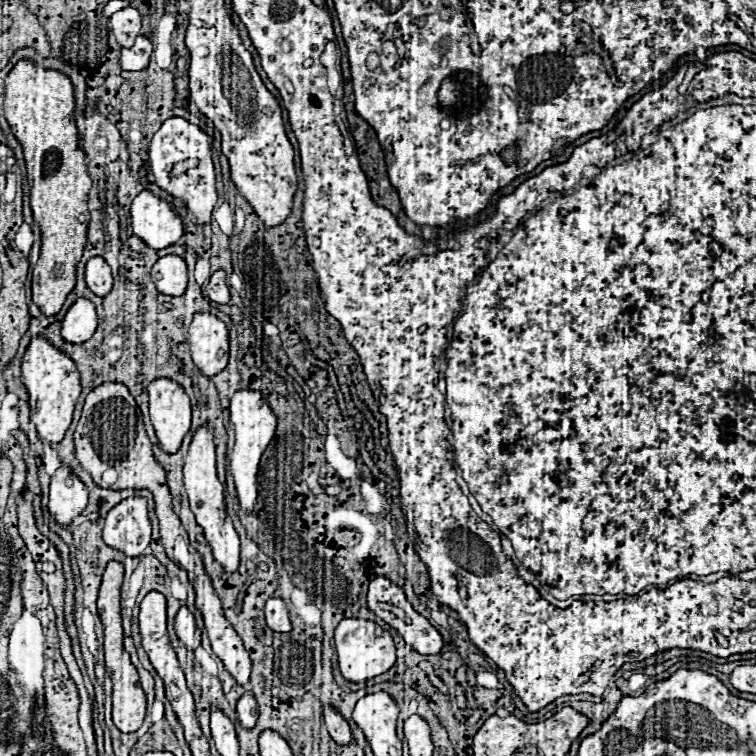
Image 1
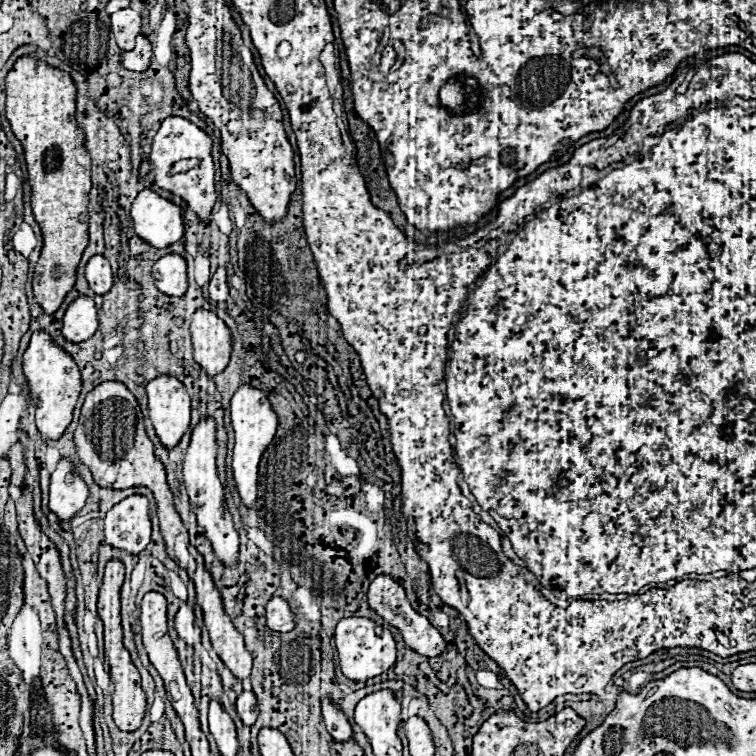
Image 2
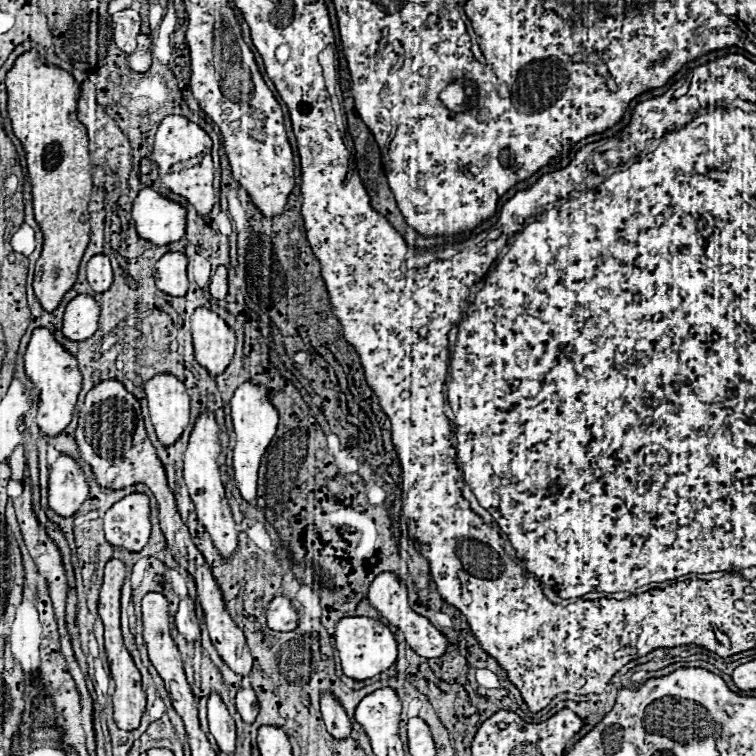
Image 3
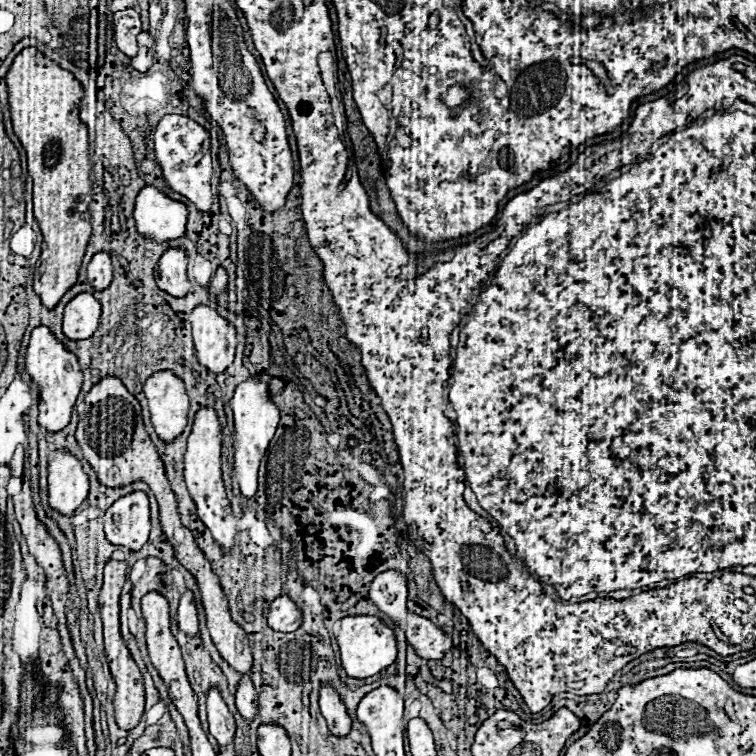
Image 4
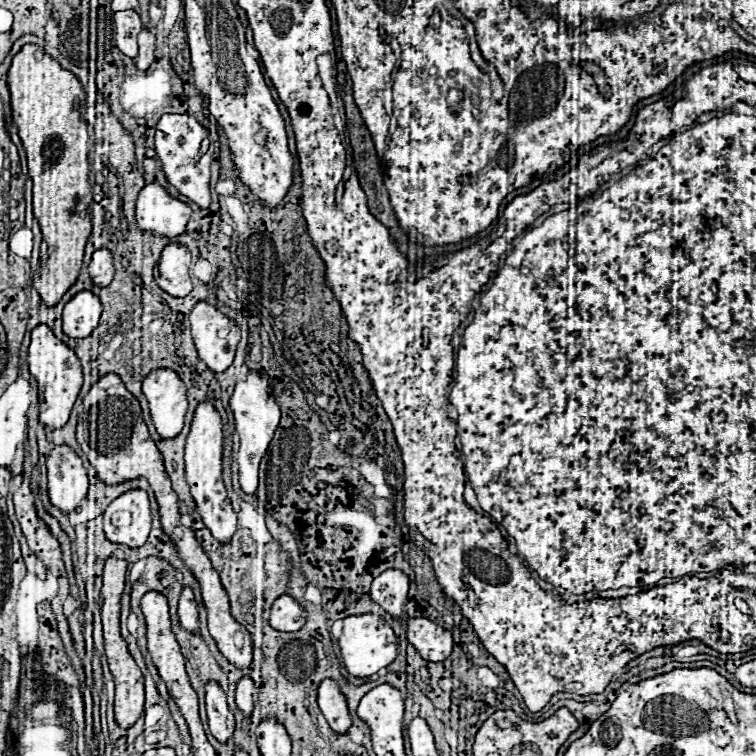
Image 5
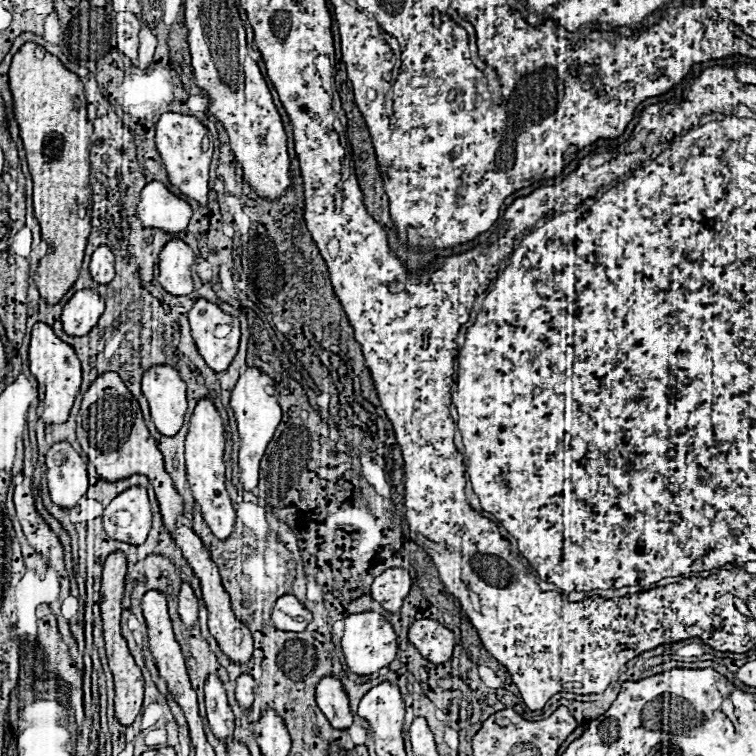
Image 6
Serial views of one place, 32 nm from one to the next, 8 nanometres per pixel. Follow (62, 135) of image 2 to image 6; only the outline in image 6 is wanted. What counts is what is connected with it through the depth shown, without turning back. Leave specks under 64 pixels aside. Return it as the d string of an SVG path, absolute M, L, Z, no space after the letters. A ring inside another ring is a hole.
M26 42L14 54L8 78L14 98L14 118L34 180L34 216L40 222L42 240L48 244L48 254L40 260L33 279L40 296L48 304L56 304L76 282L90 236L90 216L78 216L78 204L92 200L88 178L92 126L86 116L84 84L36 42Z

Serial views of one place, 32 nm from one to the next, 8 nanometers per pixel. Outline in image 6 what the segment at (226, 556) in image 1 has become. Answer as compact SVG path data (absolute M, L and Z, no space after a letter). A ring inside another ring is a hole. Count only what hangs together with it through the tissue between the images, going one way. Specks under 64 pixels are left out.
M202 398L198 400L194 414L190 418L190 426L188 426L188 436L186 436L186 468L188 468L188 482L192 486L192 494L196 498L196 502L202 508L202 516L208 522L208 526L212 528L214 536L218 536L220 540L224 540L232 528L234 528L234 520L236 520L236 512L232 508L232 502L228 498L226 492L226 484L224 484L224 422L222 416L218 414L216 406L212 404L210 398Z

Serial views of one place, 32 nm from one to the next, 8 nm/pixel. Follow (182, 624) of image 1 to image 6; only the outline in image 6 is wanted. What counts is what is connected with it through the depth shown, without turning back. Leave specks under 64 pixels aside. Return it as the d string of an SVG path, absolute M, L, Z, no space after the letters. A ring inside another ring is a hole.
M184 580L180 584L180 594L178 594L178 614L182 616L182 622L186 626L196 626L198 624L198 600L194 596L192 586Z

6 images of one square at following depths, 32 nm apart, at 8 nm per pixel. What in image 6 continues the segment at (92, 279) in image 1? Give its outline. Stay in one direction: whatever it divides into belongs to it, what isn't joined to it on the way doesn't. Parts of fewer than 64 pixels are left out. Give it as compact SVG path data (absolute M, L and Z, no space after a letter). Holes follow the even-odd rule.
M98 246L92 254L90 274L98 284L108 284L114 278L114 254L108 246Z

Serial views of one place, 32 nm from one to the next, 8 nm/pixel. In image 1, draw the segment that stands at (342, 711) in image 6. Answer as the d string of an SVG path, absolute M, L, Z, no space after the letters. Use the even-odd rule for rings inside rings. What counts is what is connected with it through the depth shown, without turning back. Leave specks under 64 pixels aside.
M324 706L324 722L332 740L336 740L336 744L350 744L352 730L338 710L334 710L332 706Z

